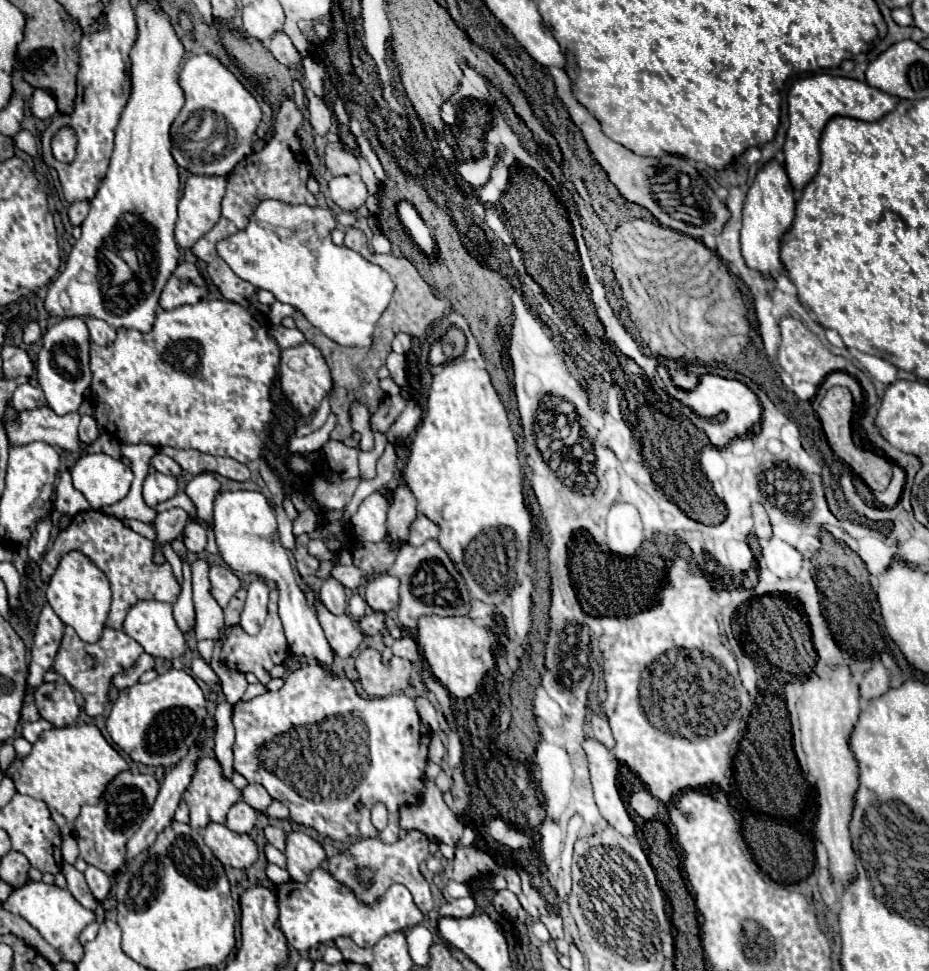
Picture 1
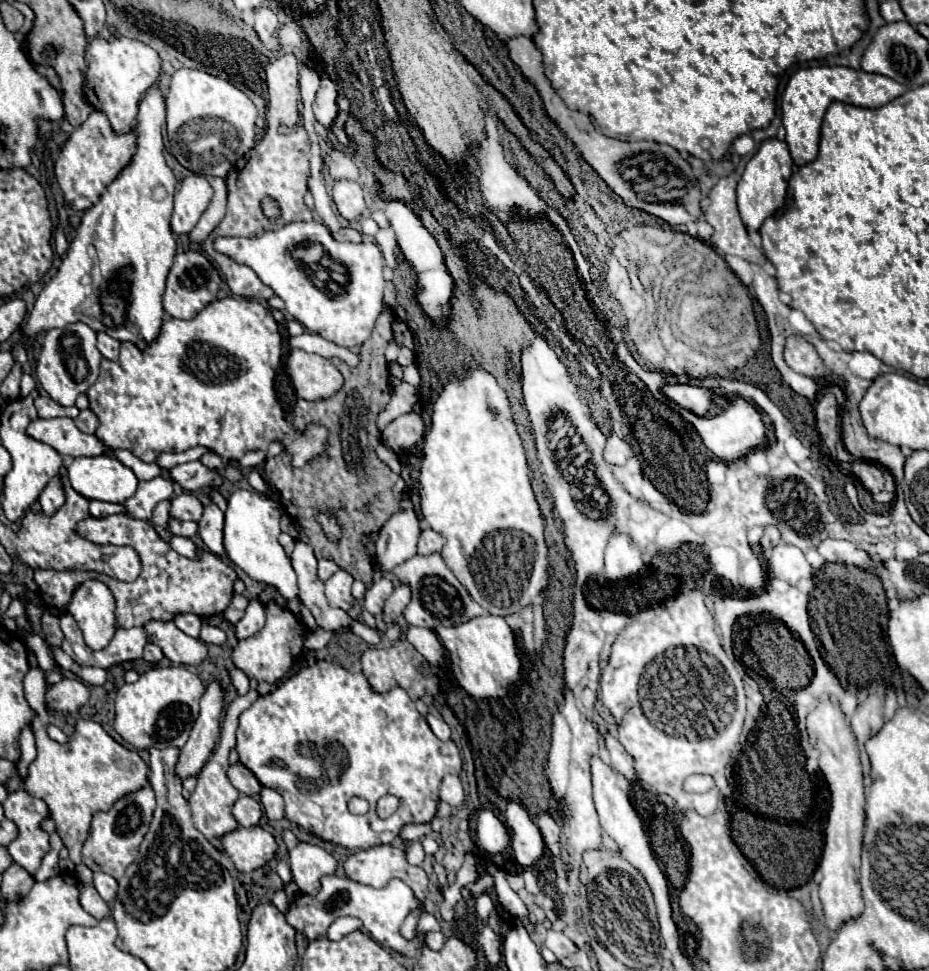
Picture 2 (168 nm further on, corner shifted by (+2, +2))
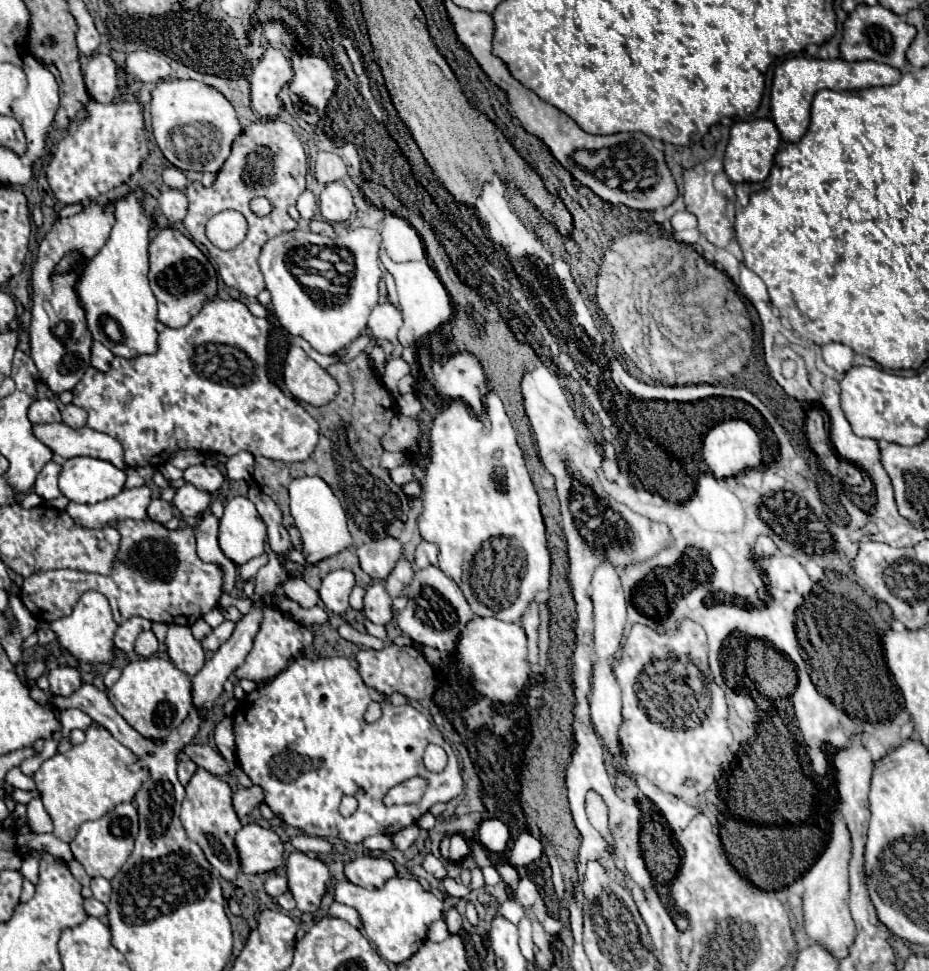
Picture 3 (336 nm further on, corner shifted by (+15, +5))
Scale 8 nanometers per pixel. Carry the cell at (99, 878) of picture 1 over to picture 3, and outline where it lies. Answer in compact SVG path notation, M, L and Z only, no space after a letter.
M91 878L91 892L93 892L93 898L97 898L99 902L107 904L109 902L109 894L111 894L111 884L109 880L105 878Z

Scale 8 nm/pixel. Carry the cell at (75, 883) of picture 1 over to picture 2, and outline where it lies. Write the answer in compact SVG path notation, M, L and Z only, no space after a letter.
M82 883L82 893L80 893L80 903L82 907L96 919L104 919L110 915L110 907L102 897L98 897L98 891L86 883Z

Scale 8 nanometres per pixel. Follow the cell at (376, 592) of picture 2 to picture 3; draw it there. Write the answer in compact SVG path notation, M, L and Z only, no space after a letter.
M371 582L365 588L365 598L363 598L363 614L373 622L373 624L387 624L393 616L391 610L391 598L385 594L383 582Z

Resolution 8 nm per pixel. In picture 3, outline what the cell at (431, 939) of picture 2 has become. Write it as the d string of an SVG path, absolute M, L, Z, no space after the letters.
M445 920L433 922L433 924L429 926L429 930L427 930L427 940L431 940L431 942L443 942L447 936L449 936L449 932L447 932Z

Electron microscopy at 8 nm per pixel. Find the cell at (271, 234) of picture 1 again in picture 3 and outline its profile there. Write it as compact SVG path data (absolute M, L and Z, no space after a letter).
M355 228L355 230L347 232L341 242L337 242L339 248L347 248L353 254L355 268L353 268L353 278L349 282L347 302L341 306L335 306L335 308L325 308L325 306L315 304L309 298L309 294L305 292L305 288L299 284L299 280L285 268L285 254L291 248L299 248L299 246L307 246L307 244L331 246L331 244L335 244L335 240L329 240L329 238L319 236L315 232L309 232L309 230L283 232L283 234L271 238L261 248L259 268L261 268L261 274L265 278L267 290L271 294L273 310L275 310L279 322L283 324L283 328L289 334L305 338L317 352L333 354L333 352L349 346L355 338L361 336L361 332L367 326L367 318L369 318L371 310L377 306L377 282L383 276L381 262L377 258L377 248L381 244L381 236L377 230L371 230L371 228Z

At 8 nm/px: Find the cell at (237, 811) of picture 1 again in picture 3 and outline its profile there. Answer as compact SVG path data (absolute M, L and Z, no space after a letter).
M259 786L251 788L241 788L233 794L233 808L241 820L247 818L247 814L263 802L263 790Z

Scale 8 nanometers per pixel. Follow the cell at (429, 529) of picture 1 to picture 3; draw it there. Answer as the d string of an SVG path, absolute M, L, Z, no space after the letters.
M421 540L421 544L415 550L415 564L419 568L425 568L429 564L435 566L437 564L437 546L427 542L427 540Z

